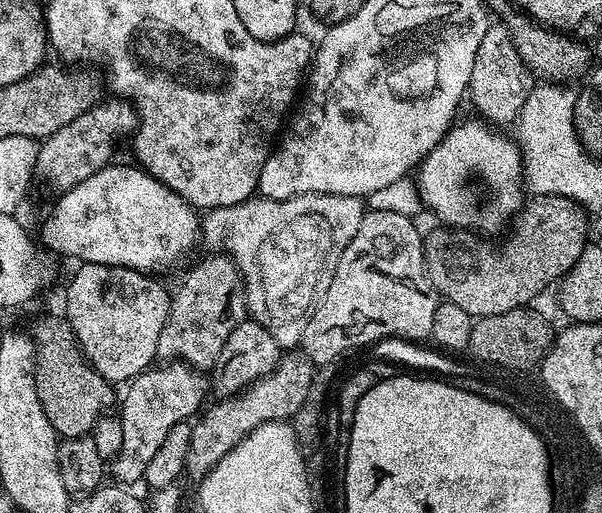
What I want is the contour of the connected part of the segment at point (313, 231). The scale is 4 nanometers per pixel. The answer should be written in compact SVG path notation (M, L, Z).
M309 192L287 200L251 198L230 208L209 209L200 220L200 240L207 244L211 253L226 253L234 260L246 287L249 319L264 326L264 330L276 338L279 348L290 350L301 345L312 314L316 314L324 294L328 294L328 286L332 286L336 262L340 262L340 254L344 254L348 242L356 238L363 215L363 201L356 196Z

